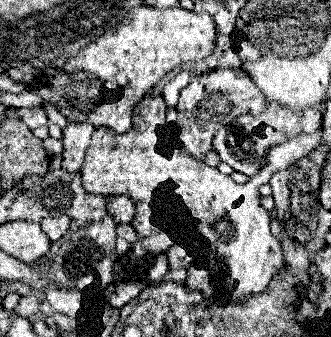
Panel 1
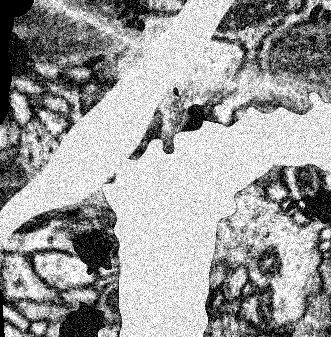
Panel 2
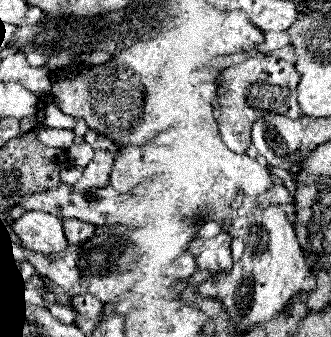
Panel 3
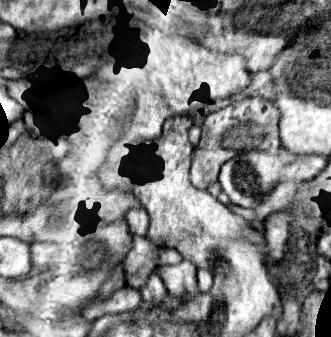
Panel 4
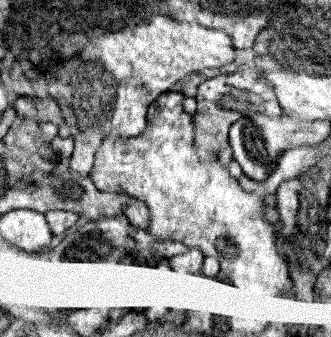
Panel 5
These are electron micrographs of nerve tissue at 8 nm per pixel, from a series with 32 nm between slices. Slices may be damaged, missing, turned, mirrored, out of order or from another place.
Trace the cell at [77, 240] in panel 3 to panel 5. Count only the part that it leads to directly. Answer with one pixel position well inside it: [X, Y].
[60, 221]

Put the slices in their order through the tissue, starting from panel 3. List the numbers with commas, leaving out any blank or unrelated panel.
3, 4, 5, 1, 2

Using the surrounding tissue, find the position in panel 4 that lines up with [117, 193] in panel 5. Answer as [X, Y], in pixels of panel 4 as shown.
[123, 195]

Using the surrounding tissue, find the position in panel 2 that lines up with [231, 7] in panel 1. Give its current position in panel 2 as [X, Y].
[258, 35]

